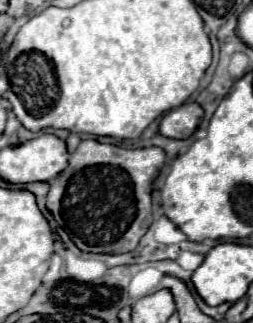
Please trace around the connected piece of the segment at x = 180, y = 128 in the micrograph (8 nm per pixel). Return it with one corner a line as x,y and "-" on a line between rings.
197,102
183,104
163,116
159,124
159,134
175,140
185,140
193,136
201,118
203,118
203,108

